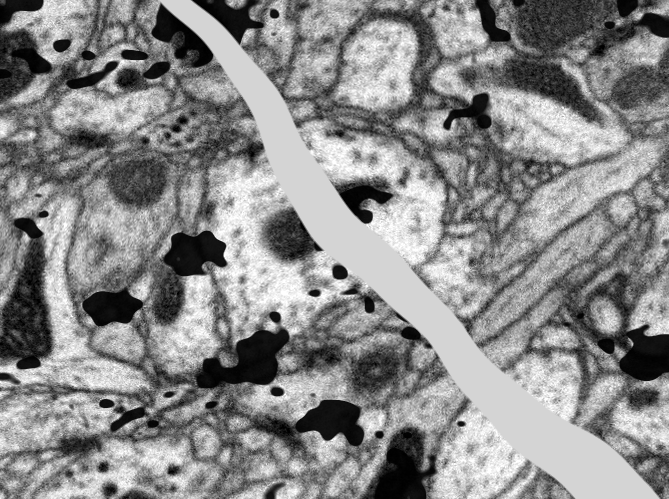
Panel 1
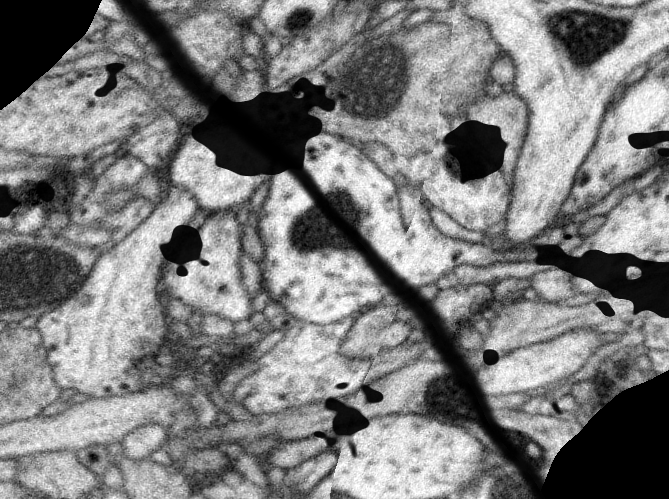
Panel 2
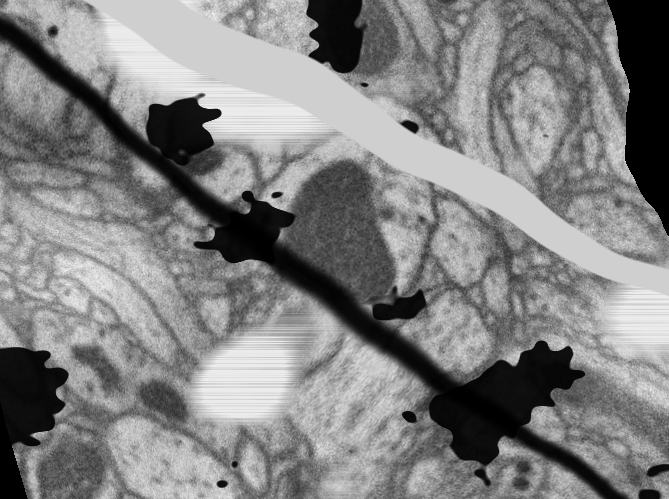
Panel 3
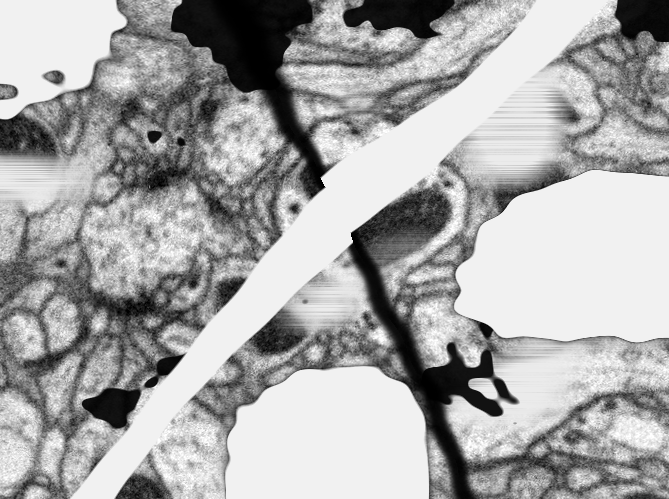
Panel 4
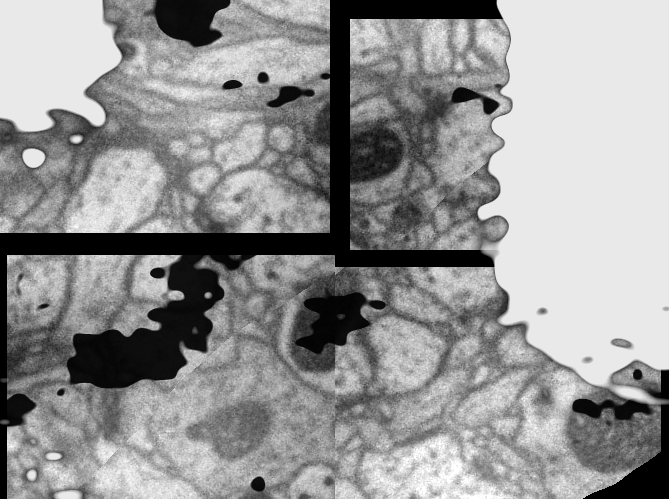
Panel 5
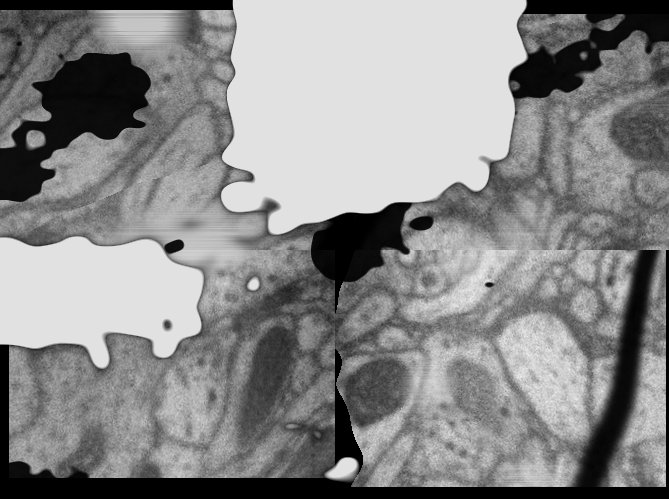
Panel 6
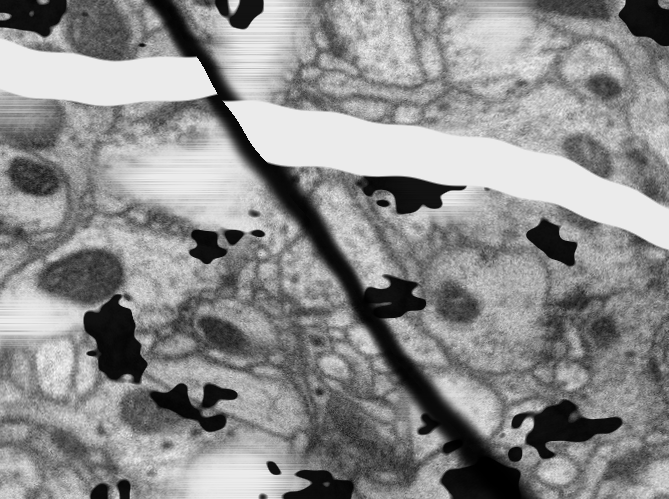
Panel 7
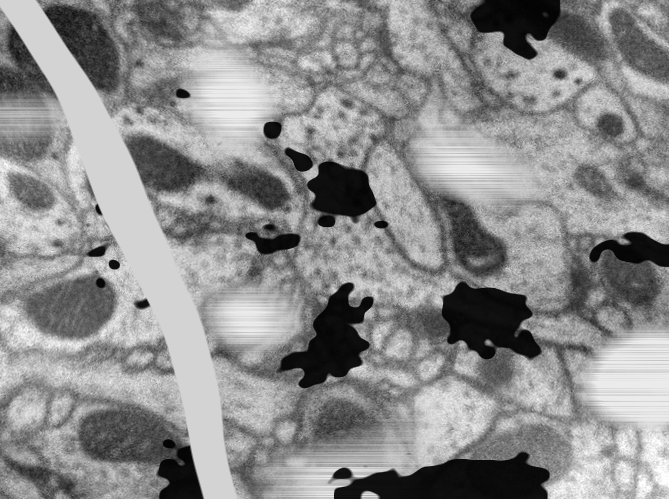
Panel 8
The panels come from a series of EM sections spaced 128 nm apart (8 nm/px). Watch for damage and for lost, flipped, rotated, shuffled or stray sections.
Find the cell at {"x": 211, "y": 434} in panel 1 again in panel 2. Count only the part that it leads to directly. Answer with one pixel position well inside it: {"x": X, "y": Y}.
{"x": 551, "y": 285}

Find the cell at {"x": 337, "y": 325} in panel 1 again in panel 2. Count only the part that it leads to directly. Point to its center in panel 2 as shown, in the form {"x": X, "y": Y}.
{"x": 373, "y": 330}

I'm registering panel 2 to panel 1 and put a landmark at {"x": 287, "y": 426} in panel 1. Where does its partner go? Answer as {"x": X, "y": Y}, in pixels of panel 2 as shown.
{"x": 465, "y": 330}

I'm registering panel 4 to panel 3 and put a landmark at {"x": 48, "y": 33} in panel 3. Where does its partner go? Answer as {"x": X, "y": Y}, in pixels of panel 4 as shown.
{"x": 649, "y": 457}

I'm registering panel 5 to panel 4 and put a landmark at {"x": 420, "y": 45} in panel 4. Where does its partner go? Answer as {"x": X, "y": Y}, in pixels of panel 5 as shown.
{"x": 368, "y": 484}

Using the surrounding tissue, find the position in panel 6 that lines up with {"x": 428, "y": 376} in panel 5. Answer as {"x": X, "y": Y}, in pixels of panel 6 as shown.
{"x": 505, "y": 236}

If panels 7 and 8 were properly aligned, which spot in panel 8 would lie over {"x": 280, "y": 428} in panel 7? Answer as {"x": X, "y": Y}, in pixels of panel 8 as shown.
{"x": 267, "y": 435}

